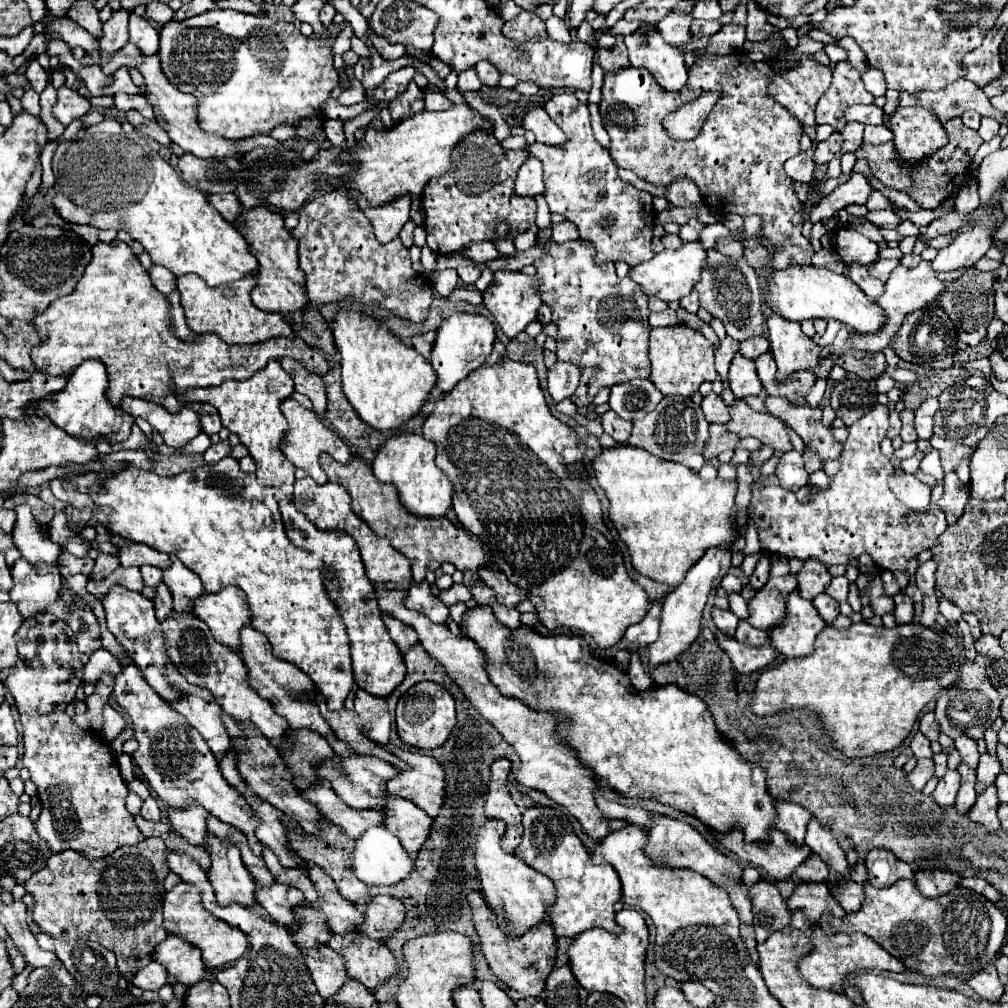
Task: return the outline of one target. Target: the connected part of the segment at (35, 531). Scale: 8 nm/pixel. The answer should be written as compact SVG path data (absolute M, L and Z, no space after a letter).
M21 504L15 508L15 512L17 512L17 522L13 530L13 540L23 558L27 558L31 564L37 564L41 560L55 562L57 554L61 552L61 546L57 546L51 540L45 540L43 532L39 530L37 522L31 516L29 506Z

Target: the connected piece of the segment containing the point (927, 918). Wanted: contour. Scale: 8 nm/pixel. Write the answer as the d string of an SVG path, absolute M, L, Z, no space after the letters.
M865 882L865 902L861 904L861 910L853 914L845 914L845 918L833 918L831 914L825 914L821 922L815 926L821 926L823 930L829 932L863 932L869 938L873 938L879 946L883 946L891 956L903 960L903 964L913 970L921 972L925 976L939 976L939 974L975 974L983 970L999 952L1003 946L1005 930L1007 930L1007 920L1001 910L995 908L993 902L989 902L985 896L957 886L949 894L943 894L939 898L925 898L913 882L895 882L893 886L887 888L873 888L869 882Z

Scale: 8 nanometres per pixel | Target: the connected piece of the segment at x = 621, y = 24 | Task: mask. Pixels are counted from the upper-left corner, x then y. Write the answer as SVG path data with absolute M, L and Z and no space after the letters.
M624 19L619 20L613 28L606 30L605 33L618 35L621 34L623 36L634 33L637 29L642 26L642 22L632 21L628 22Z

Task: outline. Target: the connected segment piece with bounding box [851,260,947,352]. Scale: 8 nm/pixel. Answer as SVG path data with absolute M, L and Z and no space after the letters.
M923 260L919 266L915 266L915 268L905 268L905 266L899 264L899 266L891 272L889 280L885 282L885 290L883 290L881 298L875 298L875 302L885 310L885 326L883 326L877 334L857 334L857 332L851 332L851 348L853 348L853 350L865 350L865 352L885 350L885 348L889 346L889 342L893 340L893 336L897 334L897 330L899 330L903 318L905 318L909 312L921 310L921 308L925 308L927 304L935 302L935 300L943 294L945 286L947 286L947 284L941 282L941 280L935 276L931 264L925 262L925 260Z

